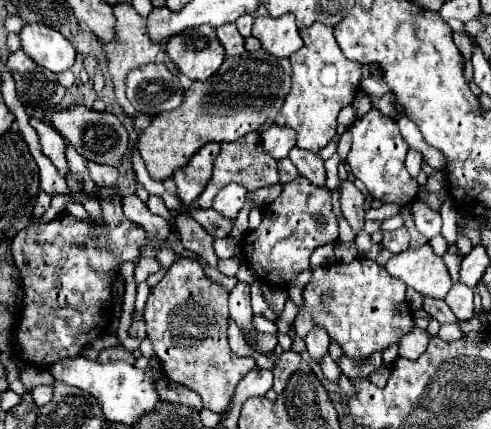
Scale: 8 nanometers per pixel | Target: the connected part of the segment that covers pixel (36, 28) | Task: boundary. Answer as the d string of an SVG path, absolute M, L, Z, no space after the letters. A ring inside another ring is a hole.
M26 24L20 32L22 50L40 66L62 72L72 68L76 50L72 44L54 28L44 24Z

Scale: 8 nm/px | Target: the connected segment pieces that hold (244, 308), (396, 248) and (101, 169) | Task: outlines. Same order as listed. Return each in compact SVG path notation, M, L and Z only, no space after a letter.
M238 282L230 292L228 302L230 302L230 318L236 320L236 324L244 332L254 332L252 308L250 308L250 286L246 282Z
M398 228L394 232L384 232L382 246L386 246L392 254L408 250L408 246L410 246L410 234L408 234L408 230L406 228Z
M86 162L86 168L88 168L88 174L92 178L92 182L98 186L98 188L106 188L106 186L112 186L118 178L118 170L116 168L110 168L110 166L104 166L104 164L94 164L94 162Z

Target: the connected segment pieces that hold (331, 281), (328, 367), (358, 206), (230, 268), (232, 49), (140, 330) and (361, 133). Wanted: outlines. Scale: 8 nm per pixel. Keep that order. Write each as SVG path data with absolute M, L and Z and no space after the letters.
M356 258L350 264L332 262L312 270L312 280L304 288L304 308L294 322L296 334L306 336L310 324L322 324L330 338L336 340L352 360L364 360L390 344L398 344L400 338L412 330L414 320L406 304L406 284L390 276L386 268L374 260Z
M326 354L318 364L320 364L320 368L322 368L324 378L328 378L330 382L336 384L336 382L338 382L338 376L340 376L340 368L338 368L338 364L336 364L328 354Z
M346 180L338 186L340 190L340 208L344 218L348 220L350 228L354 230L354 236L362 232L364 228L364 194L354 186L352 180Z
M228 258L228 260L218 260L218 266L216 266L216 268L218 268L222 274L226 274L226 276L236 276L240 264L238 264L236 258Z
M224 24L224 26L216 28L216 36L218 36L220 44L224 46L226 56L238 56L244 52L244 38L238 34L236 24Z
M134 309L132 314L133 322L130 324L130 328L128 328L128 334L130 336L138 336L138 338L146 337L146 326L145 321L140 314Z
M372 108L364 118L358 118L352 128L352 150L348 154L348 164L352 166L354 178L362 180L368 194L388 204L406 206L418 196L418 182L412 178L404 166L408 144L402 140L396 120L384 116L380 110Z

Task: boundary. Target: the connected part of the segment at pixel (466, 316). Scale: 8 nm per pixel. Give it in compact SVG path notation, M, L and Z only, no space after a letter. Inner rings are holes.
M454 284L452 290L448 292L448 296L444 298L446 304L452 308L452 312L456 314L458 320L470 320L474 318L474 302L472 302L472 288L466 288L464 284Z

